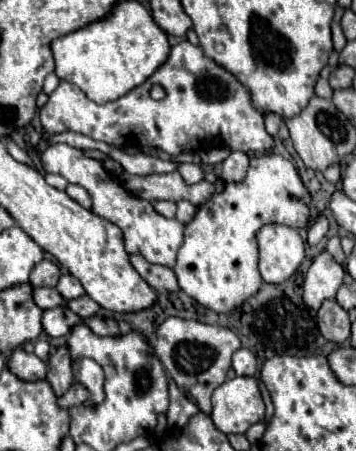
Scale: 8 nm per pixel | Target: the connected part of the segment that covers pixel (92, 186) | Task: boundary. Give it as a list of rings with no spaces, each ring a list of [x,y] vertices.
[[[52,144],[48,146],[42,156],[42,166],[46,172],[54,172],[64,176],[70,184],[78,184],[88,190],[92,198],[92,212],[114,222],[122,234],[124,234],[124,246],[128,254],[140,254],[152,264],[162,264],[172,268],[176,260],[176,252],[182,244],[182,232],[184,224],[180,224],[176,218],[166,218],[154,210],[154,206],[148,200],[136,198],[128,194],[120,182],[114,182],[116,178],[110,176],[100,160],[86,158],[82,150],[76,150],[68,144]]]

